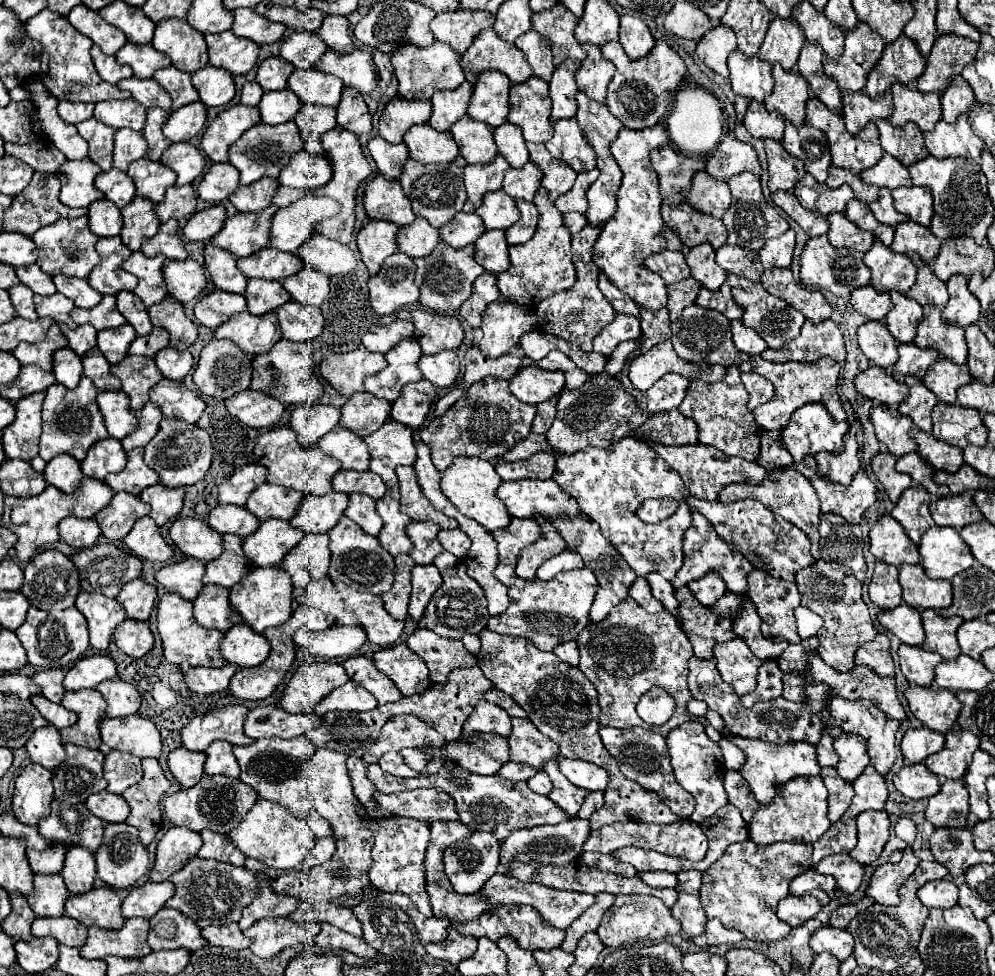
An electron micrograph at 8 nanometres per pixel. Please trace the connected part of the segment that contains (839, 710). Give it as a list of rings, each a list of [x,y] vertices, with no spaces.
[[[833,696],[829,702],[829,714],[843,732],[859,734],[867,740],[871,764],[879,770],[879,774],[887,774],[895,762],[895,734],[899,728],[899,720],[887,718],[871,700],[847,700],[843,696]]]

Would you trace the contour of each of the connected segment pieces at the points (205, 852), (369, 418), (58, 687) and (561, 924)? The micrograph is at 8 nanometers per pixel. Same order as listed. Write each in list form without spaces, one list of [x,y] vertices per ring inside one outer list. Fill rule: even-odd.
[[[203,830],[201,832],[203,838],[203,846],[199,850],[199,858],[211,858],[217,862],[229,862],[235,866],[245,866],[247,856],[243,856],[243,852],[239,852],[231,838],[227,834],[217,834],[213,830]]]
[[[357,392],[341,408],[339,424],[355,432],[359,438],[365,438],[381,428],[381,424],[389,418],[389,412],[391,412],[389,402],[379,400],[369,392]]]
[[[39,670],[33,674],[35,684],[41,686],[41,694],[51,702],[61,702],[65,688],[63,688],[63,670]]]
[[[495,874],[487,880],[487,884],[481,888],[481,892],[489,898],[489,906],[501,906],[501,904],[529,904],[535,906],[539,914],[543,914],[543,918],[553,924],[555,928],[567,928],[577,916],[581,916],[593,902],[595,896],[593,894],[581,894],[581,892],[563,892],[563,890],[555,890],[555,888],[547,888],[541,884],[523,884],[519,880],[511,880],[509,876],[503,874]]]

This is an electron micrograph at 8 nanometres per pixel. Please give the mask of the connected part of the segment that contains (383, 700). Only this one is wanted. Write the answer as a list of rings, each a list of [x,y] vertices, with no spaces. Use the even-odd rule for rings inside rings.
[[[351,656],[343,662],[347,676],[357,682],[359,686],[363,686],[365,690],[369,690],[379,704],[387,704],[387,702],[397,702],[403,698],[403,694],[395,688],[395,684],[375,668],[373,660],[369,656]]]

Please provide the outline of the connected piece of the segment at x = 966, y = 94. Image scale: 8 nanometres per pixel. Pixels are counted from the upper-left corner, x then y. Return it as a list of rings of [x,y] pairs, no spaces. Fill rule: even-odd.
[[[953,76],[947,90],[941,94],[941,108],[943,120],[953,124],[959,114],[963,114],[975,102],[971,86],[963,80],[963,76]]]

